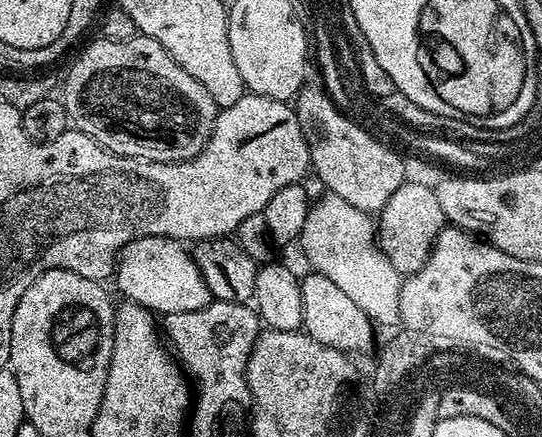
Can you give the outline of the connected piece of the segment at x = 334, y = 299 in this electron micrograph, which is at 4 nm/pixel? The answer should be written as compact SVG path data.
M308 272L303 275L300 283L302 288L302 318L303 333L309 334L314 340L318 340L327 346L333 346L335 350L342 350L349 356L357 356L363 350L372 346L372 328L374 322L368 318L366 312L350 300L349 296L338 288L337 284L328 276Z

